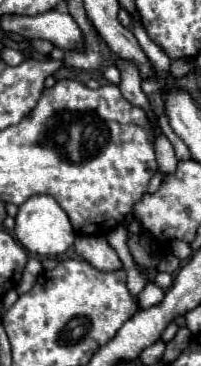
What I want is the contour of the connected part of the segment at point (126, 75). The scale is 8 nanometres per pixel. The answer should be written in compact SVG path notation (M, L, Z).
M116 59L116 67L120 71L120 91L122 95L136 107L142 107L146 109L148 113L152 113L150 109L150 103L148 103L148 97L146 93L140 89L140 83L142 83L142 77L140 77L140 71L134 63L126 61L126 59Z

